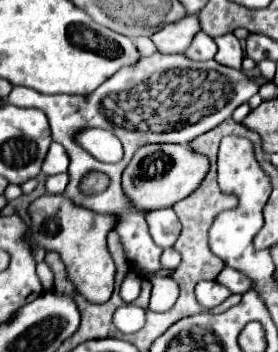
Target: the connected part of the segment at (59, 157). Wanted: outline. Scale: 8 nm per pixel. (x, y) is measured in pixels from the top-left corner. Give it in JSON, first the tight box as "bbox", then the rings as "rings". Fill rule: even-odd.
{"bbox":[43,143,69,175],"rings":[[[51,143],[49,155],[45,159],[43,173],[45,175],[57,175],[57,173],[65,173],[67,167],[69,167],[69,155],[67,155],[65,147],[59,143]]]}

